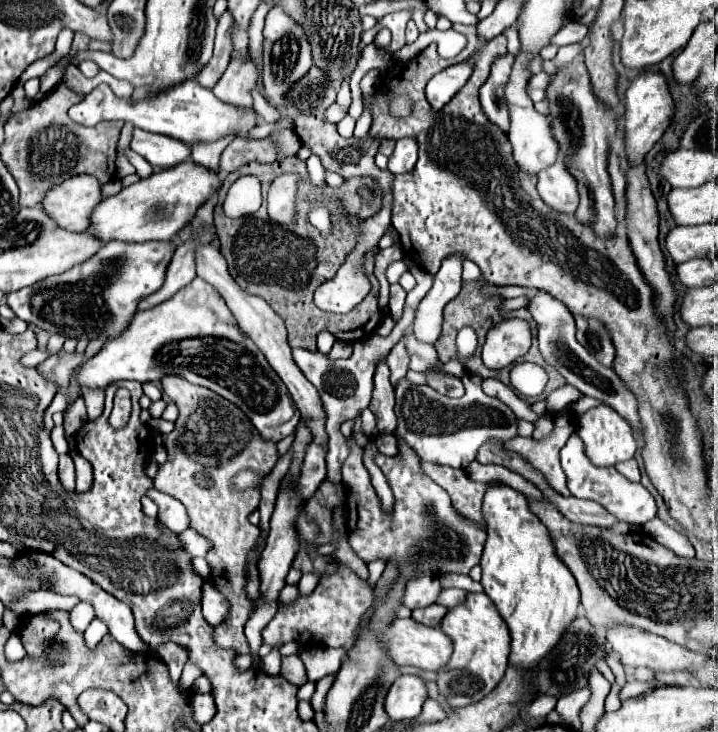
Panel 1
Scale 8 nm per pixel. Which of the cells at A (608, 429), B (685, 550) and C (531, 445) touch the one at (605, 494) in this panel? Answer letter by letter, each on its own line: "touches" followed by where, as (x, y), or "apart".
A: touches (588, 457)
B: touches (647, 522)
C: touches (562, 467)

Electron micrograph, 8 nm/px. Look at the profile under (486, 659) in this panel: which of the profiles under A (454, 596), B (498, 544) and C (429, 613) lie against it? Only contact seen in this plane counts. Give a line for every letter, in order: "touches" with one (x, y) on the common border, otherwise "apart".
A: touches (460, 604)
B: touches (504, 622)
C: touches (443, 618)

